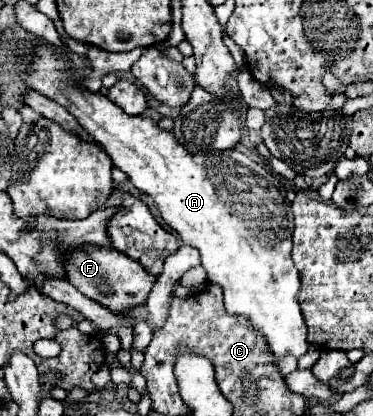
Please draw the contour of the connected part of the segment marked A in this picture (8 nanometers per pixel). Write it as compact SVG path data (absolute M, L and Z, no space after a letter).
M42 46L34 50L34 60L22 66L24 70L22 80L28 82L32 90L64 106L78 120L78 124L88 134L92 134L94 140L98 140L98 144L112 158L114 166L126 172L126 176L138 190L154 198L166 224L172 226L184 242L198 248L202 256L202 266L208 276L206 280L210 284L218 284L224 290L224 306L228 314L246 318L250 326L266 338L268 348L274 354L278 356L290 354L296 358L306 354L310 344L306 340L306 324L302 318L302 310L296 302L300 290L300 278L290 258L294 216L290 202L286 198L282 176L276 174L270 168L270 164L258 162L256 158L250 158L240 150L222 150L222 152L210 150L202 154L186 152L174 140L174 134L160 130L152 118L130 116L118 104L110 102L106 96L80 88L76 82L70 80L68 74L70 68L72 66L68 60L56 58L56 54L50 48Z

